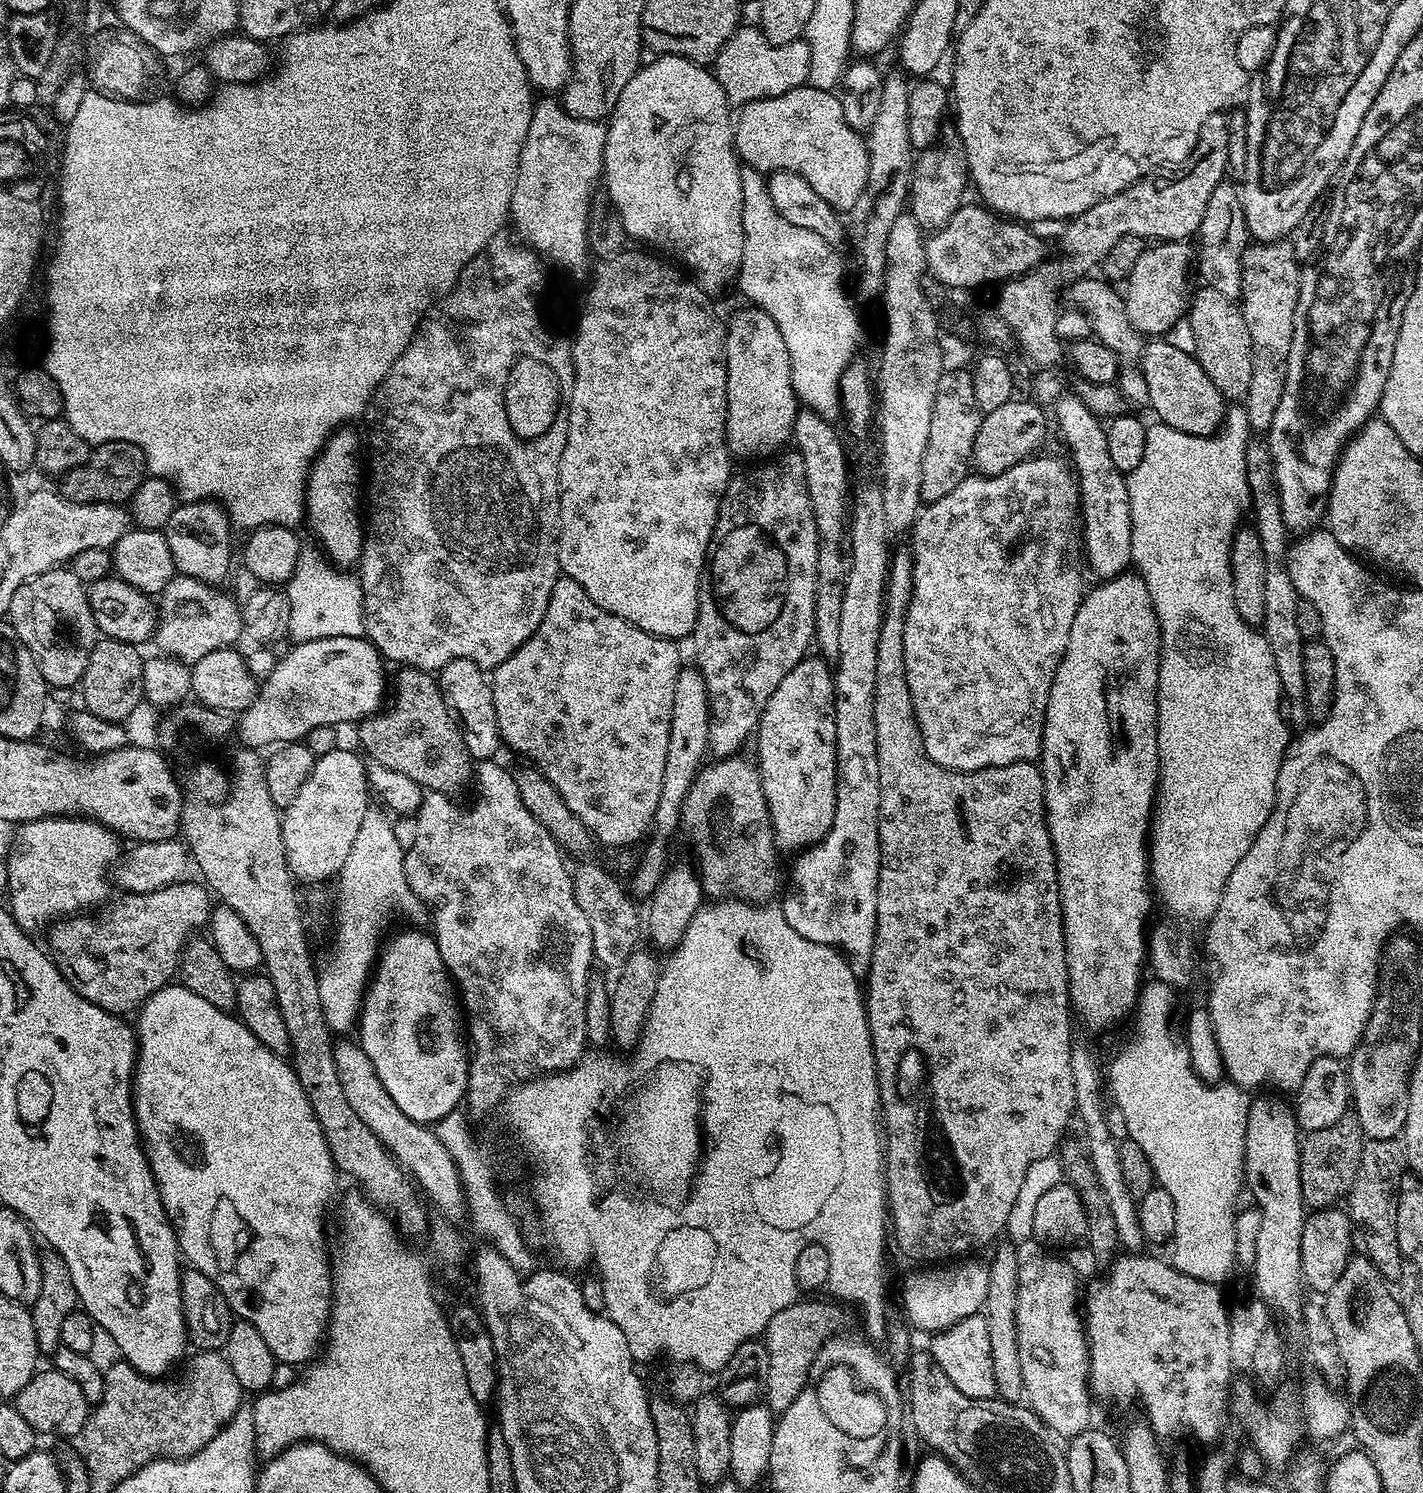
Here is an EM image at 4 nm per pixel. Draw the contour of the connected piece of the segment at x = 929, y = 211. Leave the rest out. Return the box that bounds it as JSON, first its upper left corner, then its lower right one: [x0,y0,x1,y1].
[907,127,969,234]

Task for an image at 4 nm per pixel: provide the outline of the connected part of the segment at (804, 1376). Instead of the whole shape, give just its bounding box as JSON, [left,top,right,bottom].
[762,1300,841,1414]

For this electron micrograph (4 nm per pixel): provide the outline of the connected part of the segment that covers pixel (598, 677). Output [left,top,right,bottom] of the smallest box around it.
[490,575,682,848]

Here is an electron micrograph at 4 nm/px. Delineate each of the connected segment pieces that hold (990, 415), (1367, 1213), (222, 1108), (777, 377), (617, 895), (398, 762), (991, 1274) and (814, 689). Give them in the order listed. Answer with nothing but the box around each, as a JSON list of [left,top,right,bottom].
[[972,398,1050,476],[1346,1139,1406,1278],[132,982,338,1366],[724,307,798,462],[571,864,642,970],[359,666,474,793],[982,1243,1024,1402],[754,654,836,854]]

